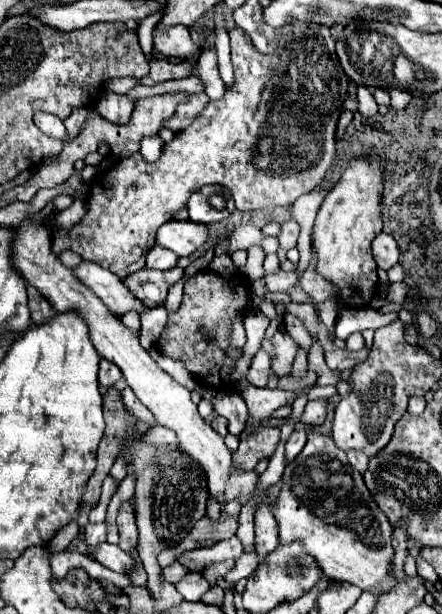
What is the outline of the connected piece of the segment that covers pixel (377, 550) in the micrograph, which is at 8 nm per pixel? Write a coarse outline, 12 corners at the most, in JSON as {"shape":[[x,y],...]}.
{"shape":[[329,435],[269,503],[325,577],[393,587],[391,525]]}

